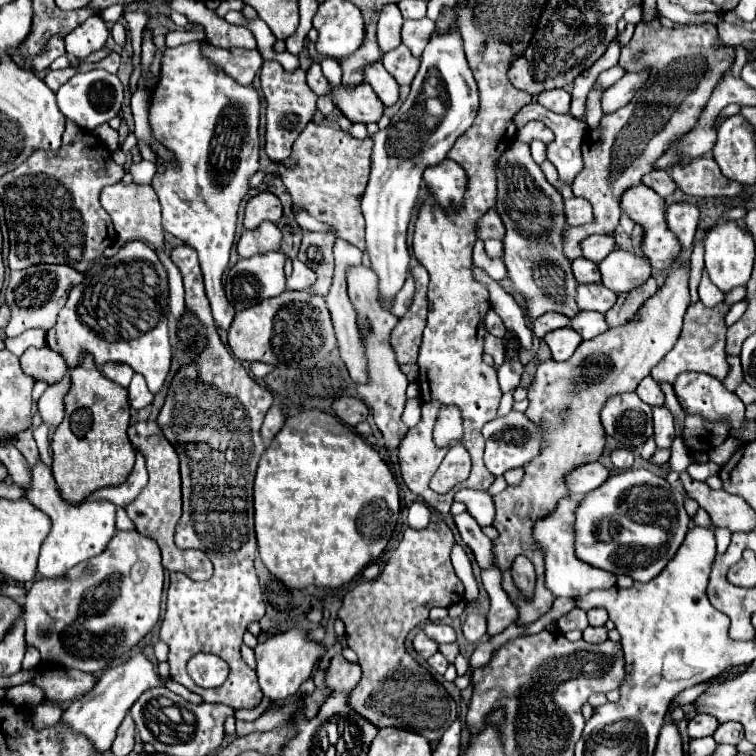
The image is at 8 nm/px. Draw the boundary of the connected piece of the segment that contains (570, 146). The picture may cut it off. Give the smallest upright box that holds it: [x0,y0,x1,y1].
[515,101,587,183]

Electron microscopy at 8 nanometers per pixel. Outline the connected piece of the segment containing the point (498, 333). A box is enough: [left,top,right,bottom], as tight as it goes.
[485,309,507,337]

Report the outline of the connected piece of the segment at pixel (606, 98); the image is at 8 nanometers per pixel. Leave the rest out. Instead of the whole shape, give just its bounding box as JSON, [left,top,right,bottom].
[601,69,649,113]

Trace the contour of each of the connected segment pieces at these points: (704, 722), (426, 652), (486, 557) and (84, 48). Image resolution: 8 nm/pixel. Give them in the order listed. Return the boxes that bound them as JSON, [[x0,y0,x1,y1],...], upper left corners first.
[[689,713,719,737],[413,631,439,659],[453,513,493,569],[65,15,109,59]]

